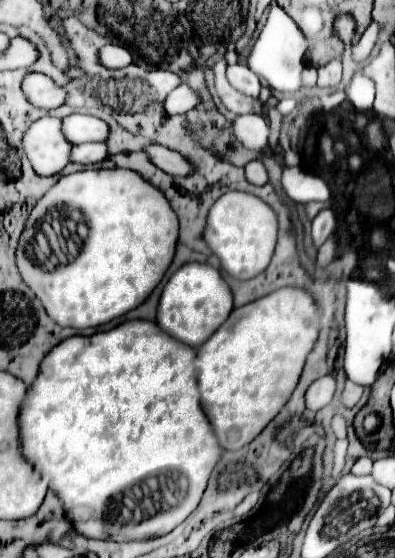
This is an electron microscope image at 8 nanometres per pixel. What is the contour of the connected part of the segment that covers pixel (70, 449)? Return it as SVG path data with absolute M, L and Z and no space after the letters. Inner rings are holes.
M134 319L90 337L68 337L40 361L40 373L26 389L24 405L20 405L20 447L32 469L48 479L50 489L56 493L66 517L80 535L100 541L146 541L170 533L196 509L208 477L220 459L222 447L216 441L206 415L200 411L194 357L196 351L192 347L160 331L154 321ZM160 471L182 473L188 481L186 493L178 505L144 521L112 523L104 519L110 499Z

